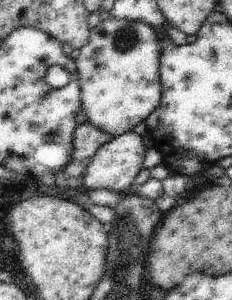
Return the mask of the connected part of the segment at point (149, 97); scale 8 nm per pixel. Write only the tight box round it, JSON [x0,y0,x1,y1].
[77,16,164,138]

